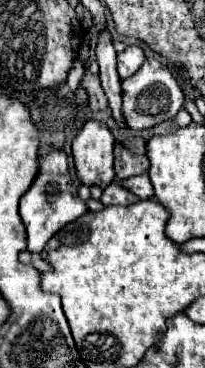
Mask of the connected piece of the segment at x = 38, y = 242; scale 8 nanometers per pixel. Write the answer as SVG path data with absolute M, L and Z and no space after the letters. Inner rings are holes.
M62 149L50 151L46 155L42 155L38 159L38 163L40 163L40 167L38 167L38 175L36 175L34 183L20 199L20 217L22 217L22 223L26 225L30 253L40 253L56 231L60 231L64 225L68 225L88 213L86 203L78 195L78 187L72 183L66 153Z

